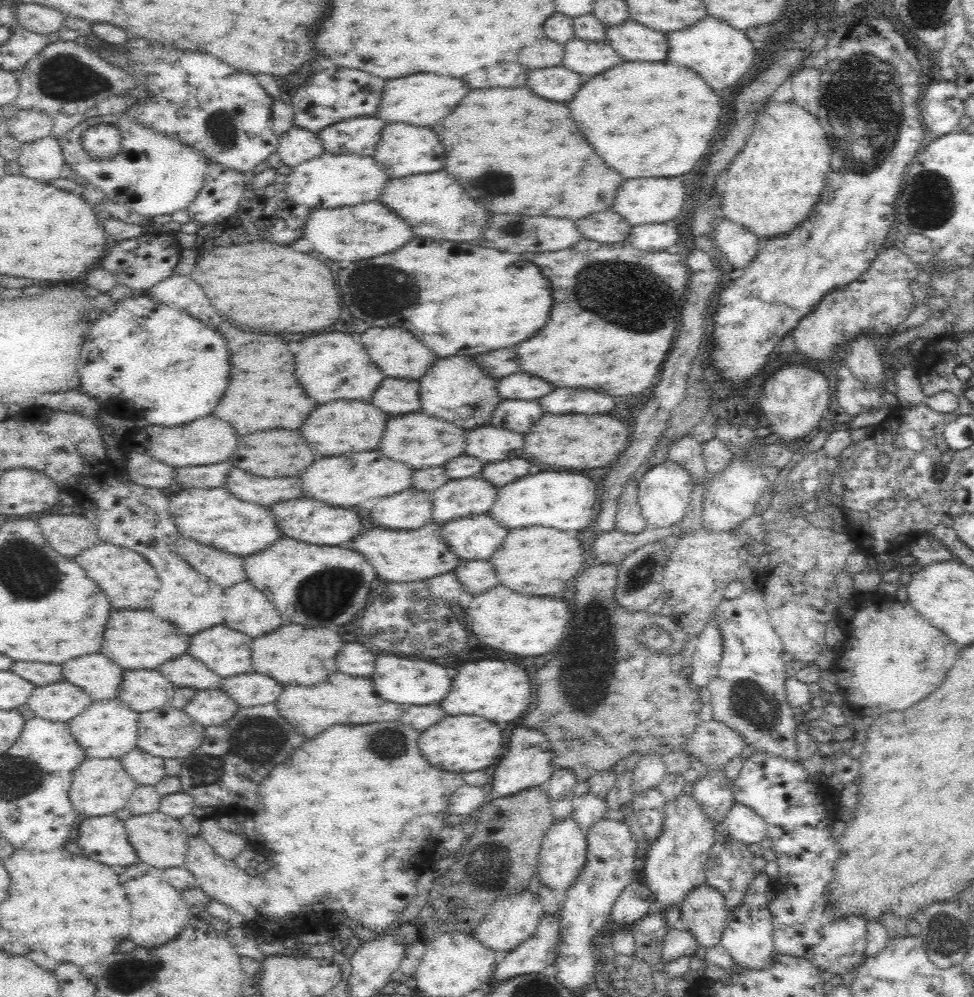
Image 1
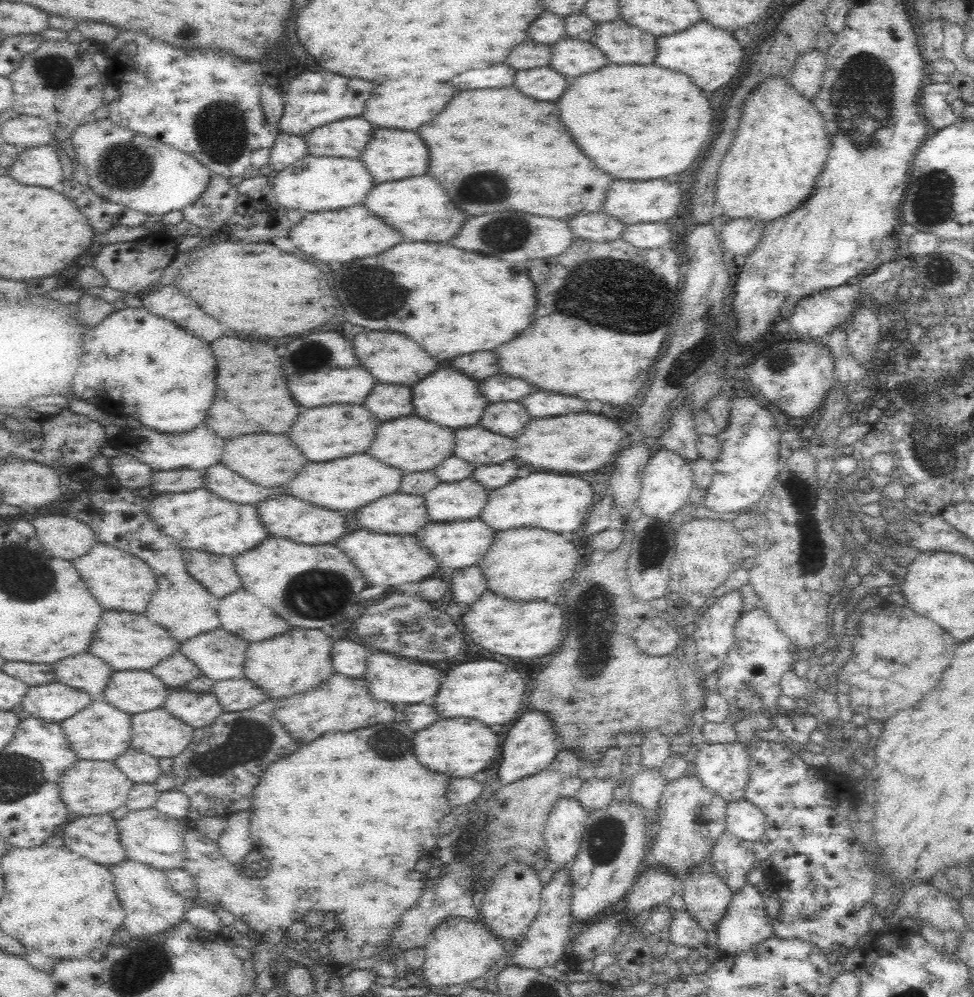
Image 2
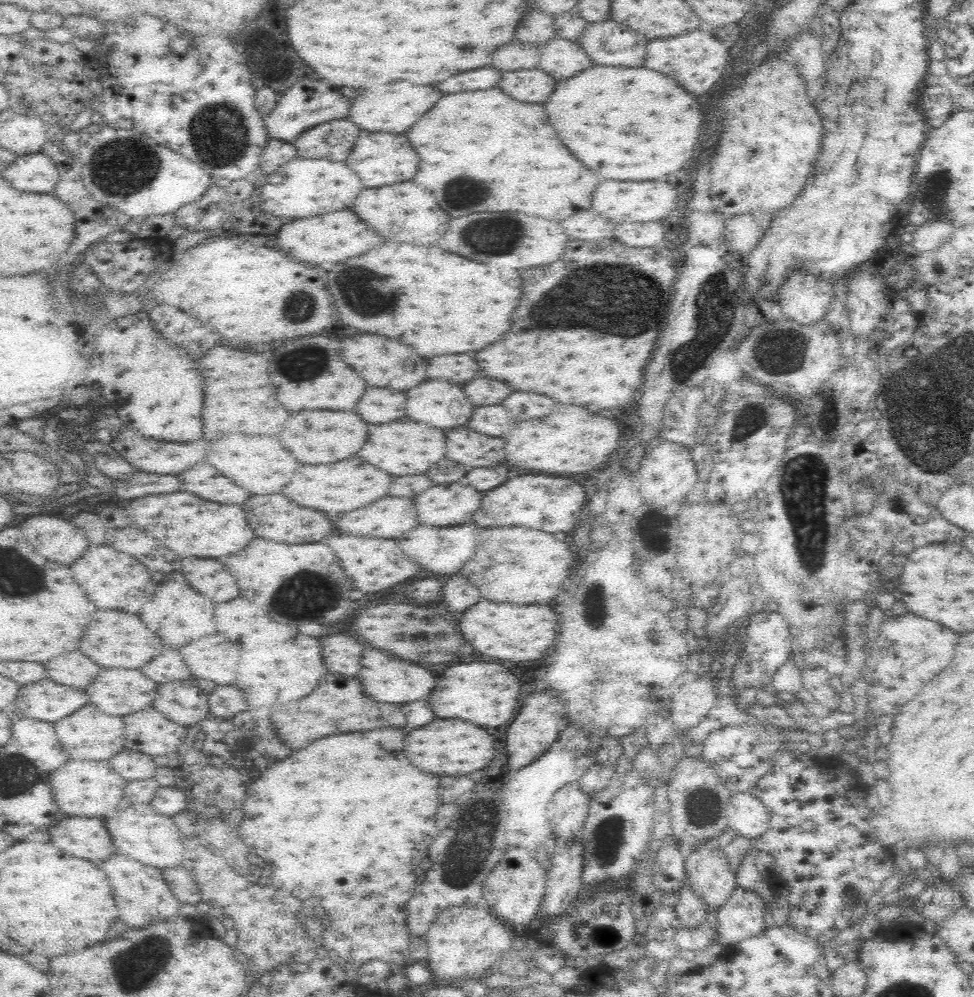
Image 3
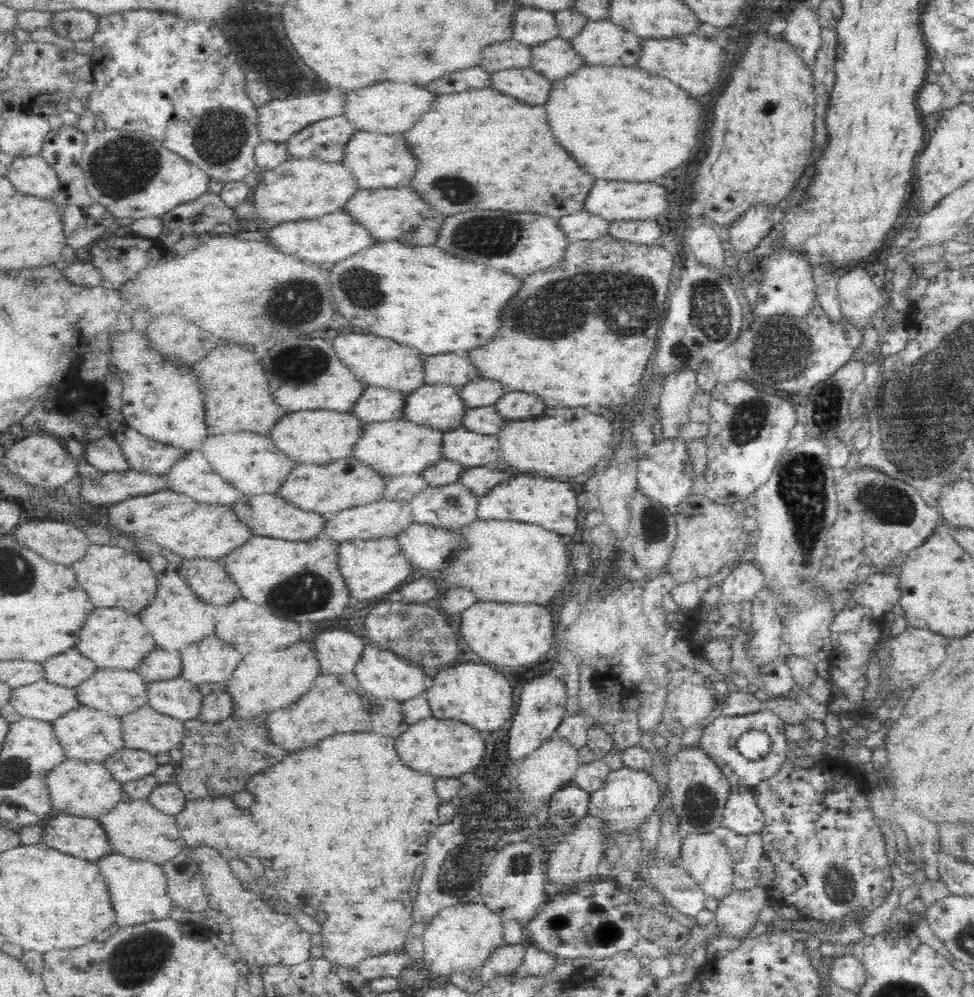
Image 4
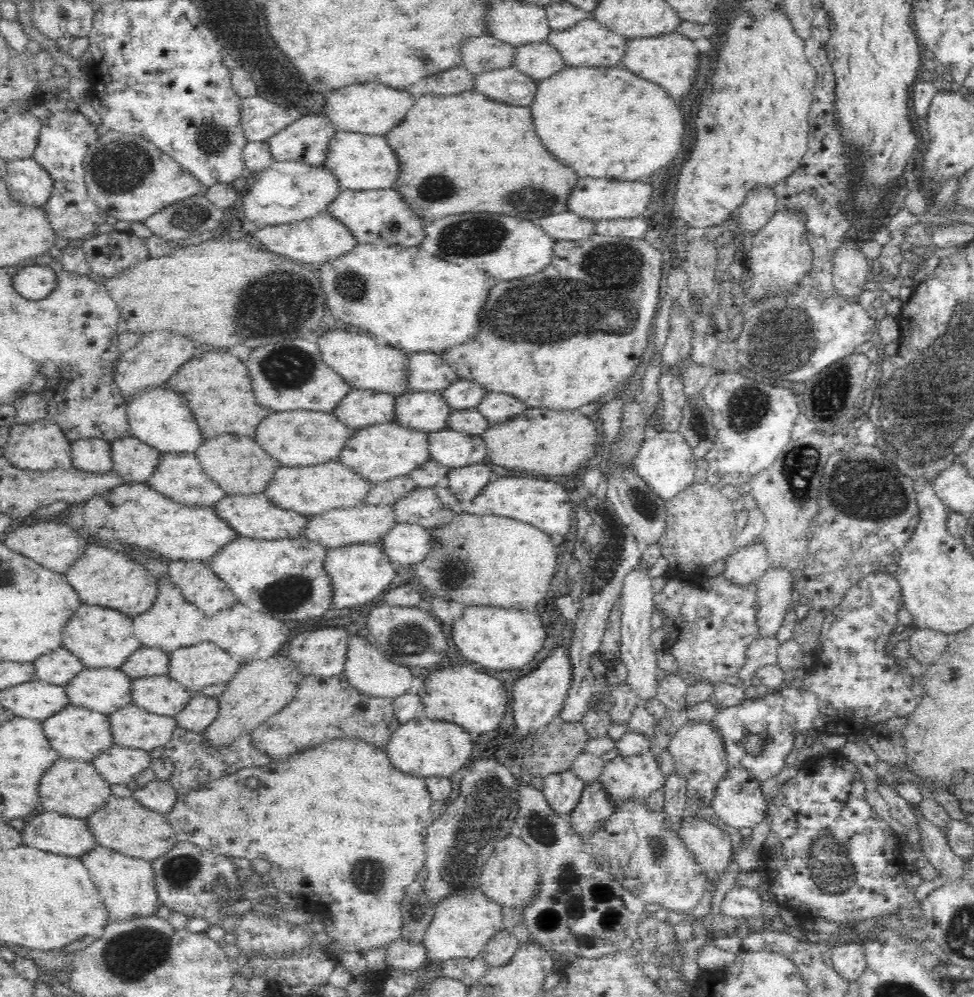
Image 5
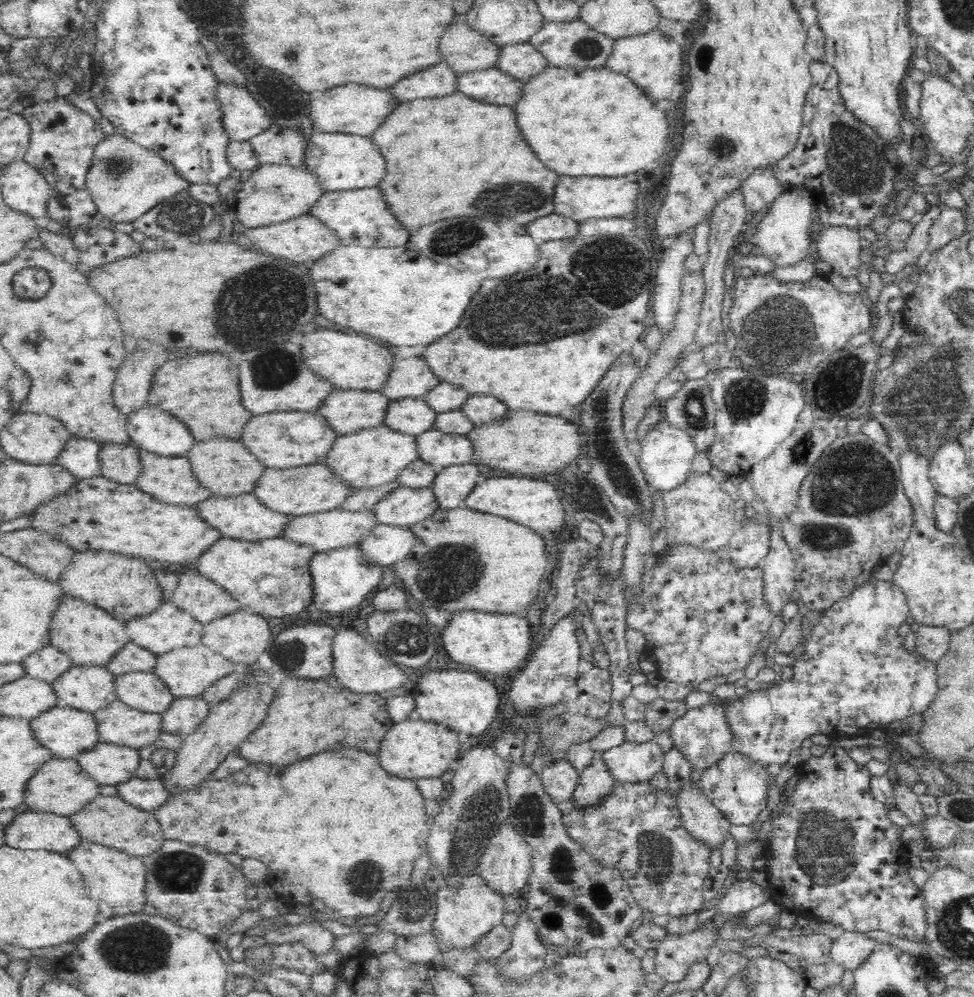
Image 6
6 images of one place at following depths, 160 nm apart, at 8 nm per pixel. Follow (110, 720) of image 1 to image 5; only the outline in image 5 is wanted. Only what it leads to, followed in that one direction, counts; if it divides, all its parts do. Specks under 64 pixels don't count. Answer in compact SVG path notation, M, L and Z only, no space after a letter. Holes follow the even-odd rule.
M69 705L56 715L42 721L42 724L50 744L65 759L80 759L91 762L98 758L102 752L110 750L115 745L109 716L102 712Z

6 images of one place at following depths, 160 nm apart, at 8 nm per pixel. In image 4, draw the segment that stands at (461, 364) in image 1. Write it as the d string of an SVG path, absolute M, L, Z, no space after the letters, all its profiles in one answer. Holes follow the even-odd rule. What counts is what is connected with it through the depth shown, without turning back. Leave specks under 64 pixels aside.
M426 384L406 398L404 418L446 432L462 425L469 410L459 386Z

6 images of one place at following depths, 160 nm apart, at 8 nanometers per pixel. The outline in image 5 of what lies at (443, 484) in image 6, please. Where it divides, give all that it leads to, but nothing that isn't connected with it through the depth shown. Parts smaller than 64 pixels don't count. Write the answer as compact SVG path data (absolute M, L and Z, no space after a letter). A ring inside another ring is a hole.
M478 463L460 468L452 467L444 485L464 502L475 499L496 476L492 476L490 463Z

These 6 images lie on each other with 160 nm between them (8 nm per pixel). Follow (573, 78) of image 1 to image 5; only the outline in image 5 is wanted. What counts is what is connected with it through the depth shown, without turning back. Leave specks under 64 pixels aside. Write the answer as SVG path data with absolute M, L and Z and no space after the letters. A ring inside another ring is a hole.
M516 66L475 75L475 90L492 100L518 107L530 107L536 99L538 88L538 81Z

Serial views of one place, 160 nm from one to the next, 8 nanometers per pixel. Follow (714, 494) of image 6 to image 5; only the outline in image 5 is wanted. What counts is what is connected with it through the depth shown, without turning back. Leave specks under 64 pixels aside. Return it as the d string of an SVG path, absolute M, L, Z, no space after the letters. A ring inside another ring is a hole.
M708 482L694 483L674 498L665 502L667 510L667 530L661 544L661 555L669 562L672 572L692 573L700 566L712 566L714 562L726 559L734 548L736 530L736 510L730 499L720 489Z

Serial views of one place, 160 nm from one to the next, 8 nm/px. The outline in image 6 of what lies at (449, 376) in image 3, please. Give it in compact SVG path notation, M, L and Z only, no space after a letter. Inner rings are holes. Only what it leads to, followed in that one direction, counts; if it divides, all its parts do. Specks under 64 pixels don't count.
M423 356L395 358L392 369L391 378L386 386L379 390L391 401L425 396L442 381Z

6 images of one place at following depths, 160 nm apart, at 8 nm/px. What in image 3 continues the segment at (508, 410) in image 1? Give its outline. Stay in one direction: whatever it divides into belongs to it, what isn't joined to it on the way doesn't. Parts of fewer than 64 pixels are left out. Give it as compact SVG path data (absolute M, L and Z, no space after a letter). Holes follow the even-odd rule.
M502 405L482 406L473 409L466 426L477 433L488 436L501 436L514 424L512 416Z

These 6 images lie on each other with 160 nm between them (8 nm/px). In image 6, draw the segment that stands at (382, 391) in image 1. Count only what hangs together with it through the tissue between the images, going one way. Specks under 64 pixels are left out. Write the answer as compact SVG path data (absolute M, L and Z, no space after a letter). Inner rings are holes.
M337 388L318 412L342 435L384 425L391 400L380 391Z

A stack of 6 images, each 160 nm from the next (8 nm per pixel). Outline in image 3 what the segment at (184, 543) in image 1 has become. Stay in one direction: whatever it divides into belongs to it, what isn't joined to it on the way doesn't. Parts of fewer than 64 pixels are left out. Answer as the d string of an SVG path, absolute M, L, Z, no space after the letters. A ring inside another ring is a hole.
M185 557L182 576L190 586L212 602L230 602L240 597L236 580L216 560Z

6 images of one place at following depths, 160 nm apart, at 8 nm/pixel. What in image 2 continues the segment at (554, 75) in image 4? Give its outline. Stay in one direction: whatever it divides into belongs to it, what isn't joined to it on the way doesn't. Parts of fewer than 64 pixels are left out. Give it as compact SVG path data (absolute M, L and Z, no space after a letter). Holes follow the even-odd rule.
M565 36L550 45L550 62L548 66L564 75L569 80L594 72L609 64L604 53L590 40L576 40Z

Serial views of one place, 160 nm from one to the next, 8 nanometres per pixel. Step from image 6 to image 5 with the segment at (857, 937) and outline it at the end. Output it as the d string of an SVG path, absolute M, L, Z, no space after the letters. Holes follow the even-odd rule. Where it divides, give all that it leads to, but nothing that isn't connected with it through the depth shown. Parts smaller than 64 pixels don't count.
M853 938L833 946L831 957L836 972L847 981L857 981L867 967L863 943Z

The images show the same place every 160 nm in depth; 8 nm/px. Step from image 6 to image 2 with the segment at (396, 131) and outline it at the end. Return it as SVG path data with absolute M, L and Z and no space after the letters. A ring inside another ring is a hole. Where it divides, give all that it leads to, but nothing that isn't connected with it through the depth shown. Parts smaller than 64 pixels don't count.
M496 88L496 90L474 90L460 92L454 96L444 112L440 112L432 122L418 128L424 144L430 152L428 172L434 176L440 186L446 190L450 202L466 212L468 217L488 214L496 210L496 204L504 204L518 212L528 212L534 216L550 216L556 220L570 220L578 214L596 212L604 204L604 196L612 178L606 172L600 172L592 160L588 160L578 146L568 136L566 128L560 124L554 104L528 100L516 88ZM490 182L486 190L482 184ZM480 190L486 196L480 198ZM500 190L500 196L498 196ZM494 192L494 200L500 200L492 206L490 194Z

